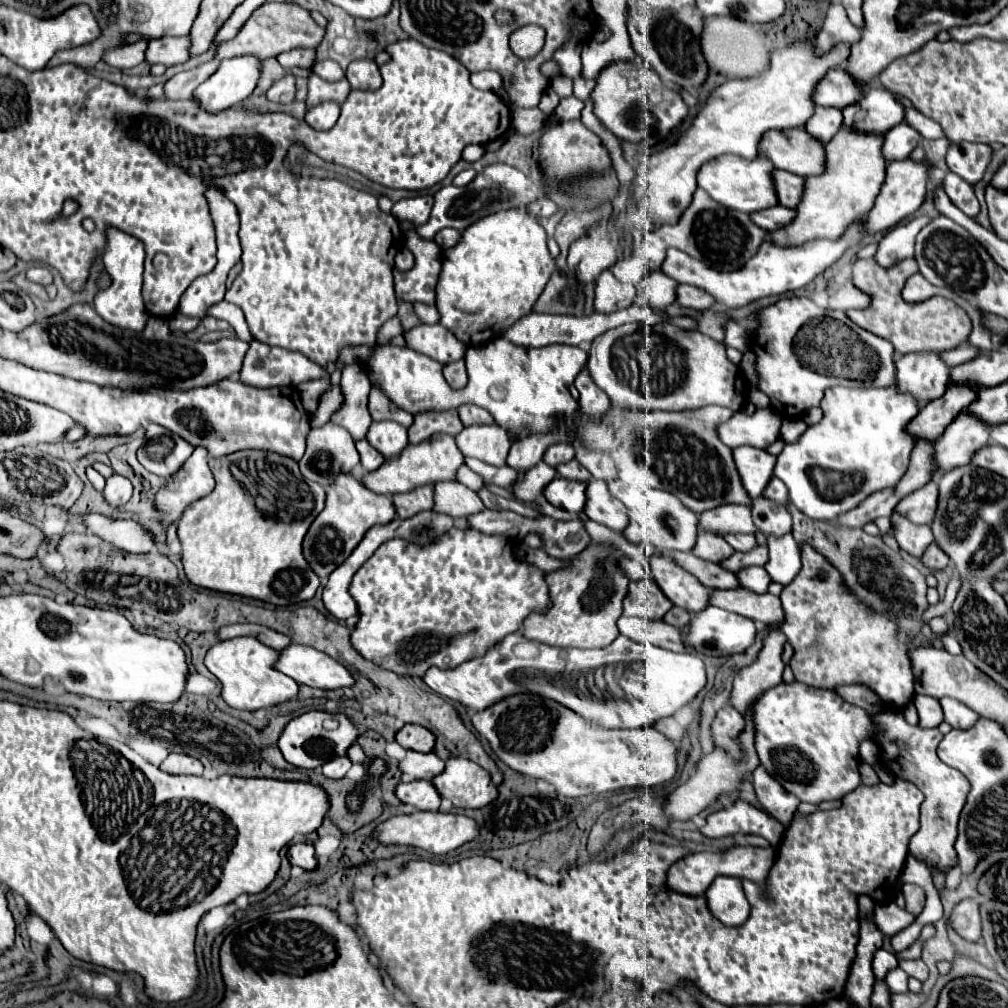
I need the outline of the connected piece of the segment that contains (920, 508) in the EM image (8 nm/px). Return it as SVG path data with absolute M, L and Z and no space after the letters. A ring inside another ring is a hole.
M931 480L917 492L911 492L909 496L905 496L897 504L895 510L897 510L897 514L907 516L915 524L931 524L935 510L937 510L937 496L939 496L937 482Z

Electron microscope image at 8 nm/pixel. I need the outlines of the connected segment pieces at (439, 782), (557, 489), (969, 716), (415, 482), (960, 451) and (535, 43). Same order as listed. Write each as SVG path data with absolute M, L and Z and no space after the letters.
M447 758L445 772L433 778L433 786L437 788L439 796L451 800L455 808L483 808L497 798L497 788L491 782L489 772L467 758Z
M557 476L551 480L543 492L543 496L557 508L563 508L571 514L579 514L585 508L585 482L565 480Z
M941 698L939 704L943 708L945 722L951 724L953 728L971 728L979 718L977 712L973 712L971 708L967 708L965 704L961 704L953 698Z
M433 434L431 438L423 440L421 444L409 444L405 448L405 452L401 452L399 458L387 460L381 468L363 474L359 480L373 492L393 496L399 492L409 492L417 486L435 484L441 480L455 480L455 472L461 464L463 464L463 456L455 444L455 438L449 434Z
M971 412L959 414L945 428L945 432L935 444L937 474L969 464L971 456L987 444L989 444L989 424L977 420L977 416L973 416Z
M526 25L510 36L510 48L520 58L527 59L537 54L544 44L545 31L537 25Z

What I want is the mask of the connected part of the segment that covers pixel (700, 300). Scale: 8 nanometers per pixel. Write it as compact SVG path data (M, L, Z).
M679 284L677 288L677 304L685 306L685 308L693 308L693 310L705 310L713 306L713 298L705 292L699 292L699 288L687 286L687 284Z

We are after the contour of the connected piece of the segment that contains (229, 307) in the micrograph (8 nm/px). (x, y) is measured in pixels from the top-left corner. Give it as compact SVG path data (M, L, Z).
M222 300L207 310L207 316L226 320L234 328L241 340L248 343L253 340L244 314L238 306Z

